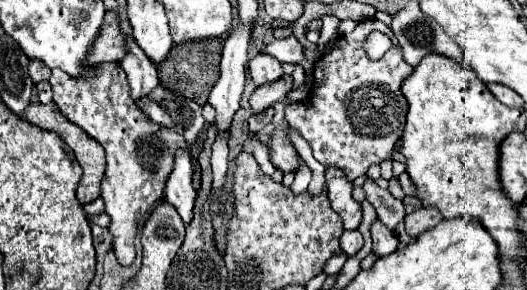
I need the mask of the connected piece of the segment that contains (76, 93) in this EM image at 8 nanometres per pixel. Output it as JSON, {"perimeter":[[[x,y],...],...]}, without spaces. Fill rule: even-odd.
{"perimeter":[[[118,62],[98,64],[98,68],[94,68],[94,76],[78,76],[78,80],[74,80],[72,76],[66,76],[66,72],[62,72],[58,68],[52,68],[52,76],[48,82],[54,92],[54,96],[52,96],[54,104],[60,108],[60,112],[70,122],[74,122],[84,132],[88,132],[88,136],[92,136],[96,142],[100,142],[106,150],[108,162],[106,162],[106,174],[104,174],[104,182],[102,182],[102,198],[106,202],[106,214],[110,214],[110,218],[112,218],[110,232],[114,236],[112,246],[114,246],[116,258],[122,266],[128,266],[134,262],[134,236],[136,236],[138,220],[158,200],[162,200],[164,184],[166,184],[166,178],[172,168],[172,156],[178,146],[184,146],[184,138],[178,136],[174,130],[168,130],[168,128],[162,128],[162,126],[150,122],[136,108],[136,104],[130,98],[130,86],[126,82],[126,74]]]}

